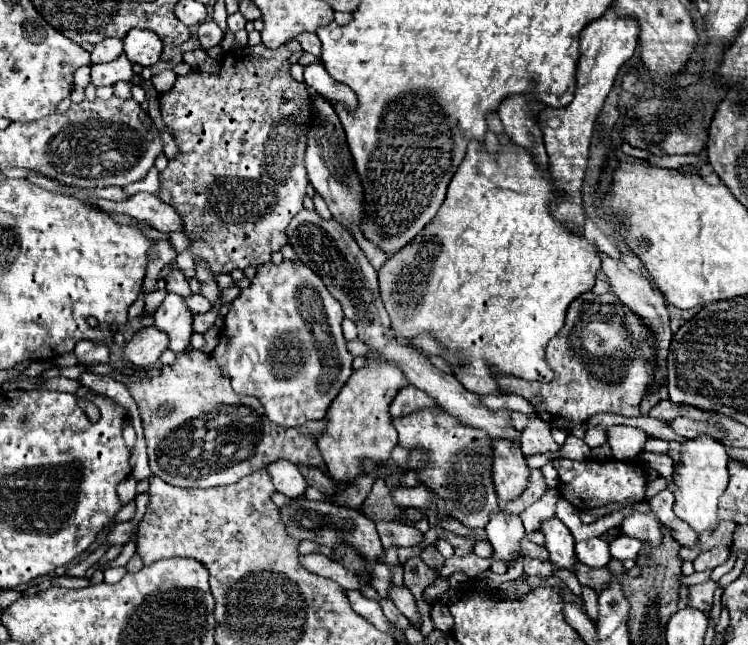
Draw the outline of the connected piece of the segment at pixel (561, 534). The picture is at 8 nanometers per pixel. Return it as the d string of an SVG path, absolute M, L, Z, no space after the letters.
M557 517L545 519L541 523L541 533L545 535L545 547L551 553L551 563L555 567L565 567L565 569L573 569L573 565L577 563L575 559L575 539L571 535L571 531L565 527L565 523Z

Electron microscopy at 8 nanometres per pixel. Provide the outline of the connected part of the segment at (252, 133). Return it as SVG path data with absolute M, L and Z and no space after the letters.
M263 43L255 47L247 45L247 47L225 53L219 73L203 73L203 71L193 69L187 75L177 77L173 89L161 95L161 117L165 125L175 133L175 143L179 145L181 151L173 161L169 161L167 169L159 173L159 181L161 181L159 199L175 207L181 219L185 221L185 235L191 241L191 251L193 251L195 261L205 259L217 275L231 273L235 269L247 269L249 265L271 263L271 253L281 251L281 247L289 245L287 225L303 209L303 199L307 195L307 185L309 185L307 171L305 171L305 149L307 149L307 133L311 129L311 117L313 117L313 101L311 101L313 95L305 83L299 83L291 77L289 55L291 51L287 49L287 45L281 45L279 49L267 49Z

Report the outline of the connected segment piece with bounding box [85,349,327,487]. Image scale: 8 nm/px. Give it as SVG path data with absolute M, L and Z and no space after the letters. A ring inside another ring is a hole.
M187 349L179 353L177 361L163 365L161 375L153 379L129 377L108 364L85 367L95 374L109 375L129 389L143 421L151 471L169 485L229 485L253 473L253 469L279 459L325 471L325 461L317 449L317 435L325 431L327 419L307 421L291 429L265 421L259 401L233 393L231 379L223 375L217 361L203 351Z

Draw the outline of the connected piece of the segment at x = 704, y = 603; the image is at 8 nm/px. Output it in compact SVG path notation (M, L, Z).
M705 581L699 585L691 585L689 587L689 607L709 613L715 601L715 589L717 589L717 581Z

